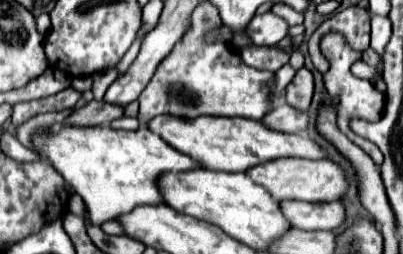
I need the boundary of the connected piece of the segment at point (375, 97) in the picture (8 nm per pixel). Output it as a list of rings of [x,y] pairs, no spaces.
[[[339,33],[324,35],[320,43],[320,48],[324,56],[330,61],[330,68],[328,69],[328,73],[326,73],[326,85],[324,85],[324,87],[326,87],[326,91],[328,91],[328,95],[330,95],[332,99],[338,99],[338,105],[336,105],[336,115],[338,115],[338,121],[336,121],[336,123],[338,123],[338,129],[340,129],[352,143],[356,143],[362,151],[366,151],[366,153],[372,157],[372,161],[380,167],[380,161],[382,161],[380,149],[378,149],[376,145],[370,145],[368,139],[360,139],[358,135],[354,135],[354,133],[350,131],[350,127],[348,127],[348,119],[350,119],[350,117],[360,117],[360,119],[366,119],[366,121],[376,121],[376,119],[380,119],[380,117],[384,115],[386,95],[384,95],[382,91],[376,91],[376,87],[374,87],[370,81],[364,81],[364,79],[358,79],[358,77],[352,75],[350,67],[352,67],[352,63],[356,63],[358,59],[362,59],[362,53],[360,53],[360,51],[354,51],[352,47],[348,47],[342,35]]]

